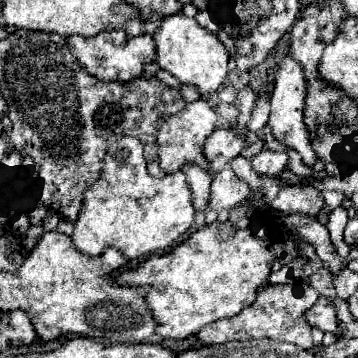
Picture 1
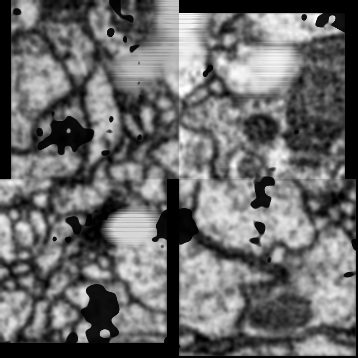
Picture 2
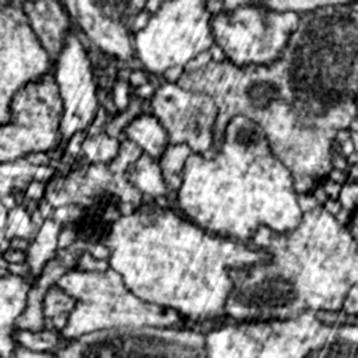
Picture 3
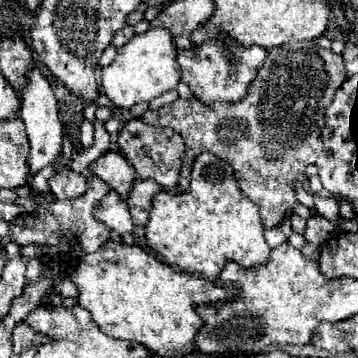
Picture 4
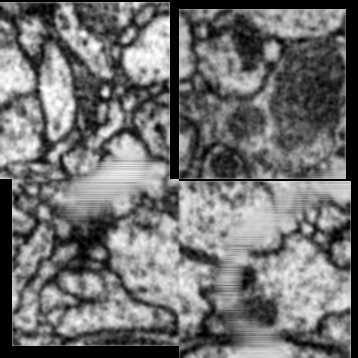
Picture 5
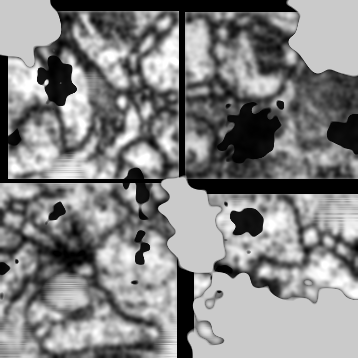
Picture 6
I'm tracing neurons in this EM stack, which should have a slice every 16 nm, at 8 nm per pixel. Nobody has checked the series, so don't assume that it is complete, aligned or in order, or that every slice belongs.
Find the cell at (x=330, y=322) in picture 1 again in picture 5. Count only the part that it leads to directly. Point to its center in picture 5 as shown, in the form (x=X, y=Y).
(x=52, y=296)

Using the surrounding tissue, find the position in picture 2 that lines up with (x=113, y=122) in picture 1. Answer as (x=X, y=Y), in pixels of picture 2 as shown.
(x=254, y=135)

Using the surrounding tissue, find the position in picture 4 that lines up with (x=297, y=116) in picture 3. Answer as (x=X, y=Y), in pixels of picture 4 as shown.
(x=263, y=152)

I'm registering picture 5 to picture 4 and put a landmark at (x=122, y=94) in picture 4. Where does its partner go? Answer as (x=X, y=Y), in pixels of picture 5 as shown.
(x=139, y=74)

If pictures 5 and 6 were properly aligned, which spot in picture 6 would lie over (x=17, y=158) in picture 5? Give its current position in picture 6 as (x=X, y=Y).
(x=34, y=167)

